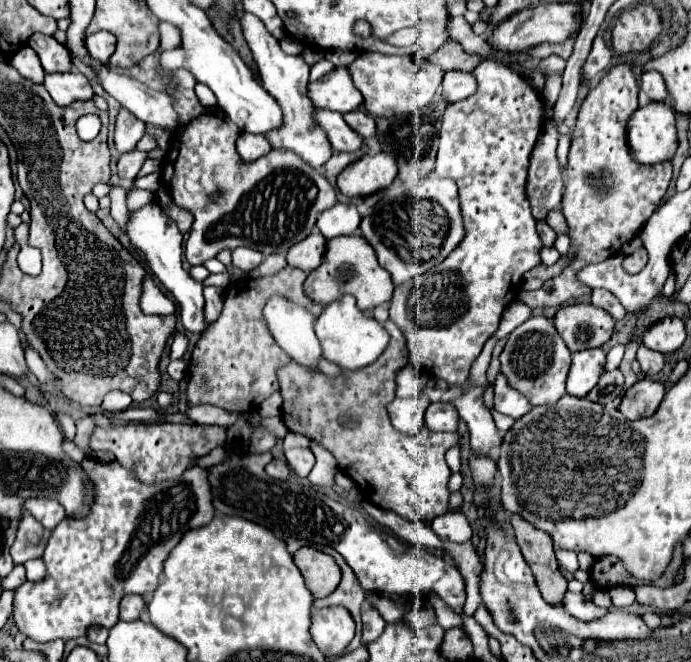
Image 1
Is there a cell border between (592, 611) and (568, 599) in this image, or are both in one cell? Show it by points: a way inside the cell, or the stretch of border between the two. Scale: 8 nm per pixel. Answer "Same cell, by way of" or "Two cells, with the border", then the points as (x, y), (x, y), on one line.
Same cell, by way of (589, 611)

